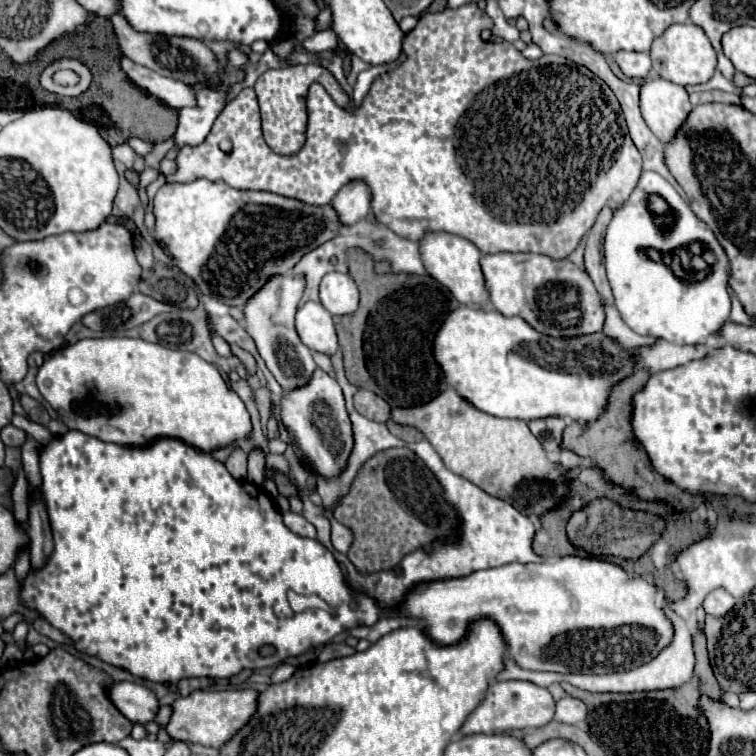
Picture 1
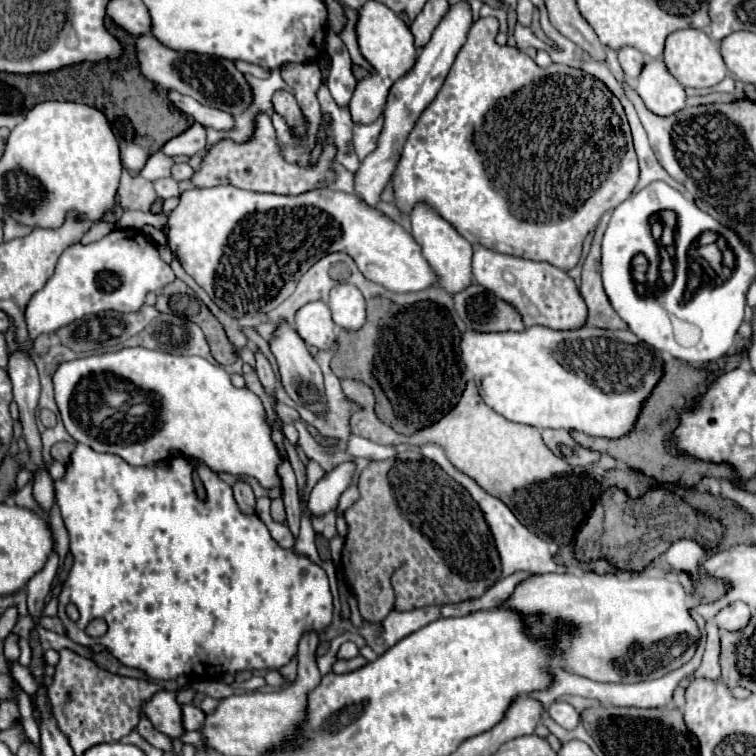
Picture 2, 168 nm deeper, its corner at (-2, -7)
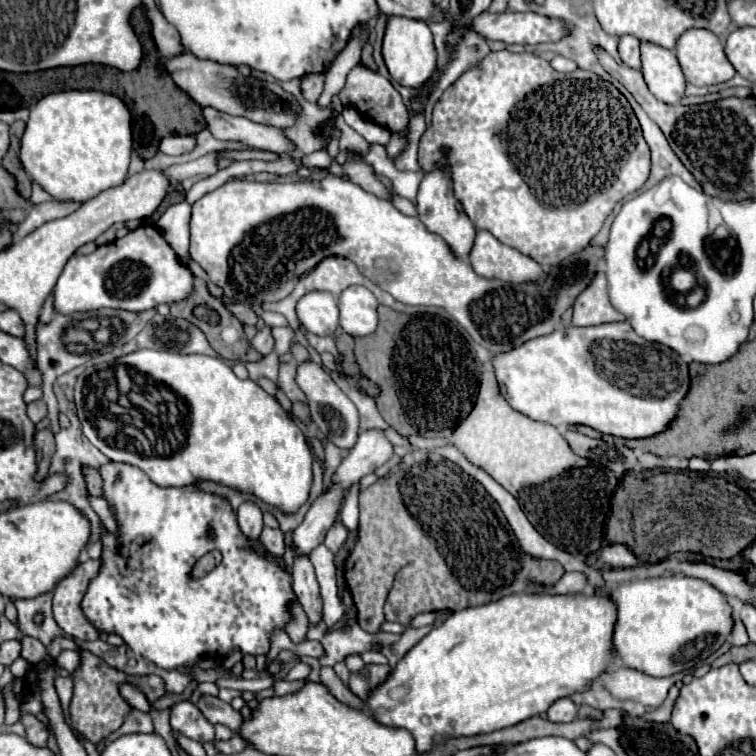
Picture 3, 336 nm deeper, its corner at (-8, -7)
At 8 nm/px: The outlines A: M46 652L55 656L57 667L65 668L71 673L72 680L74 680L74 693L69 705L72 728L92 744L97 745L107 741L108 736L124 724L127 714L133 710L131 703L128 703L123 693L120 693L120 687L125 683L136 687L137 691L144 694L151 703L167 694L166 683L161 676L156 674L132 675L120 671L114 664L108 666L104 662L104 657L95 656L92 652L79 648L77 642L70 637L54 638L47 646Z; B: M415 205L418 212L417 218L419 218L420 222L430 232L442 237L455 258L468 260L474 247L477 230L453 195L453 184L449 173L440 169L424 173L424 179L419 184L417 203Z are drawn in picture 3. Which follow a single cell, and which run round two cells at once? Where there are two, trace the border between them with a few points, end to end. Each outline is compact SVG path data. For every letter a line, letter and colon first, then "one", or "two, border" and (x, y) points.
A: two, border (55, 656), (62, 649), (66, 648), (76, 652), (79, 663), (71, 673)
B: one

